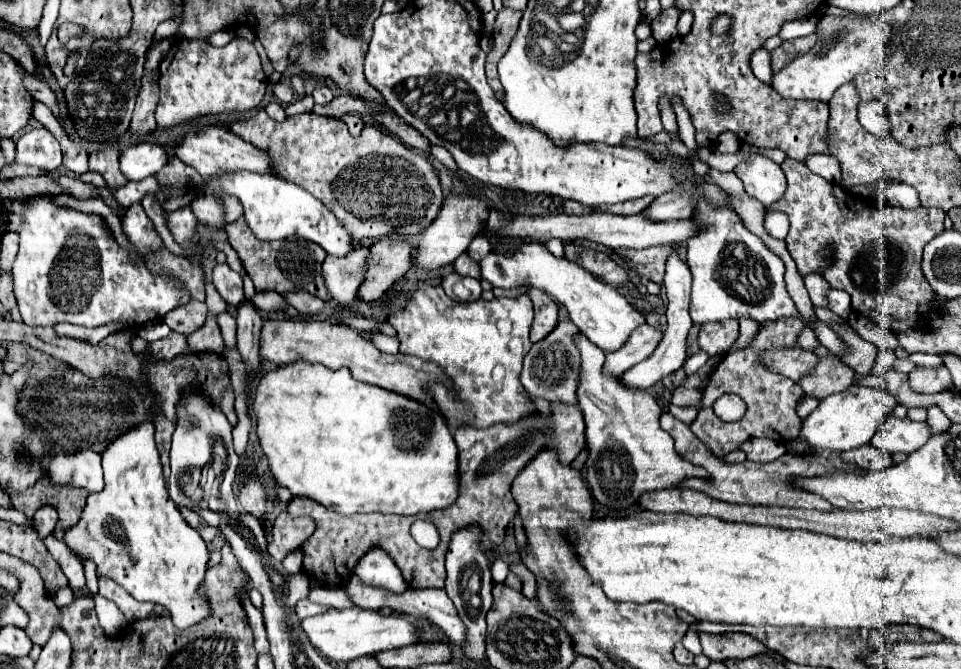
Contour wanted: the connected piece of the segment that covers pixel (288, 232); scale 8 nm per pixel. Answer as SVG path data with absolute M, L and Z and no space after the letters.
M236 170L236 172L214 174L212 178L206 178L206 180L202 180L200 186L196 186L194 198L188 206L192 208L198 222L202 222L204 226L212 226L216 230L222 230L226 210L224 210L224 204L220 202L218 192L224 196L238 198L238 202L242 204L242 212L244 212L242 216L244 216L246 224L250 226L254 236L262 242L300 236L304 240L320 244L332 256L344 256L354 244L352 236L340 226L336 216L322 202L318 202L304 188L300 188L284 178L278 178L274 174Z

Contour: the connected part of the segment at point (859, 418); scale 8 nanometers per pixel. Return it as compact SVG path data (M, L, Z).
M852 384L844 392L830 394L828 398L820 400L820 406L802 422L800 436L806 438L816 450L830 448L830 450L842 452L842 450L858 448L872 440L872 434L878 430L880 422L884 422L884 418L892 414L896 406L898 406L896 398L888 394L884 388Z

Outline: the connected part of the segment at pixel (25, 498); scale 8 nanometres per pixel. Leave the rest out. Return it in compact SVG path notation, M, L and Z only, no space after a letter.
M40 480L34 488L28 488L26 492L10 492L6 490L12 498L12 504L16 510L24 512L28 518L34 516L34 512L42 506L54 506L58 510L58 524L54 528L56 538L64 536L64 530L68 526L74 526L80 518L80 512L86 504L86 490L68 490L62 486L52 486L48 480Z

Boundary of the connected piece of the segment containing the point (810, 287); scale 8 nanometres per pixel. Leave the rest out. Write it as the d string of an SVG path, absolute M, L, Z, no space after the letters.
M806 276L804 278L806 282L806 290L810 294L810 300L814 306L820 306L820 308L828 308L828 290L830 290L830 284L822 278L822 276Z

